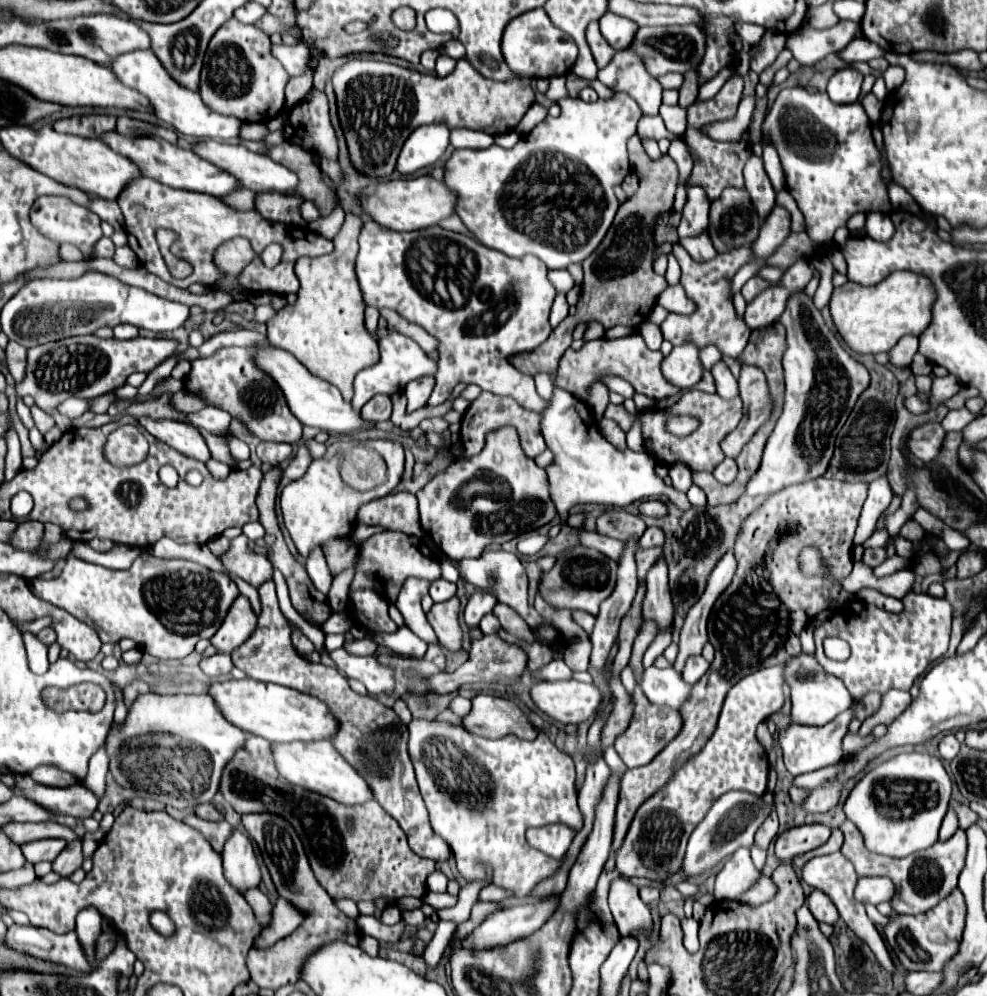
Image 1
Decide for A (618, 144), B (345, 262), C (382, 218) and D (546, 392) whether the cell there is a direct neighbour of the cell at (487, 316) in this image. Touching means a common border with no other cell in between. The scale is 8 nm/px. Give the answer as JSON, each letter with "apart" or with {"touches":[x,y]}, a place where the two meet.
{"A":{"touches":[510,255]},"B":{"touches":[354,267]},"C":{"touches":[402,231]},"D":{"touches":[536,390]}}

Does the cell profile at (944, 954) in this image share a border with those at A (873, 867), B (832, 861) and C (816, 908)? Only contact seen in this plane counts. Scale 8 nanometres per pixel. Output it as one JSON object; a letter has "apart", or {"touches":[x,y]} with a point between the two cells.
{"A":{"touches":[928,909]},"B":{"touches":[886,943]},"C":"apart"}

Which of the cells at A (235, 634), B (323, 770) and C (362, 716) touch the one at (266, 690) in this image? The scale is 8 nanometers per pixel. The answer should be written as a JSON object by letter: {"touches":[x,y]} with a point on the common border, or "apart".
{"A":"apart","B":{"touches":[302,742]},"C":{"touches":[304,692]}}

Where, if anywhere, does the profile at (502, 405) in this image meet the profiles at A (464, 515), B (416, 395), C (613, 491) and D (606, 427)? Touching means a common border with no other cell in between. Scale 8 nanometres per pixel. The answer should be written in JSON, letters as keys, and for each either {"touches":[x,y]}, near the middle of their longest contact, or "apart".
{"A":{"touches":[494,431]},"B":"apart","C":{"touches":[541,432]},"D":"apart"}

